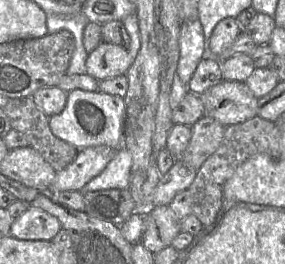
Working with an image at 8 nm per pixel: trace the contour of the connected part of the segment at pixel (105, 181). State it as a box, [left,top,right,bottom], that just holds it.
[80,147,132,193]

